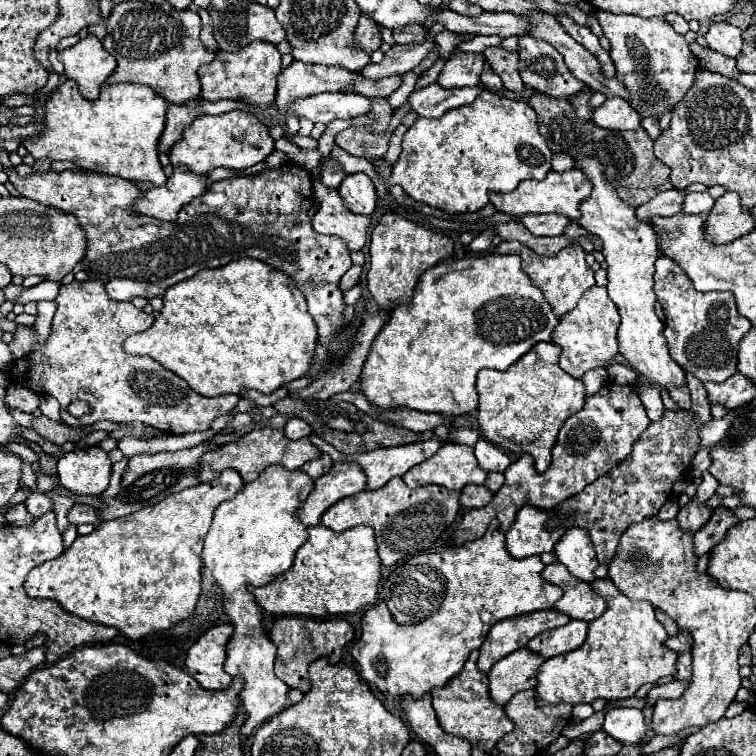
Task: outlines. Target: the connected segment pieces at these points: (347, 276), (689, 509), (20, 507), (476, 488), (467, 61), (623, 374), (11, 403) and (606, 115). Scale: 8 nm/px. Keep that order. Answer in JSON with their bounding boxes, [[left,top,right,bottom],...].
[[340,265,362,291],[676,499,712,535],[5,503,34,525],[460,485,492,509],[438,51,482,89],[608,363,638,385],[6,383,38,413],[592,97,640,131]]

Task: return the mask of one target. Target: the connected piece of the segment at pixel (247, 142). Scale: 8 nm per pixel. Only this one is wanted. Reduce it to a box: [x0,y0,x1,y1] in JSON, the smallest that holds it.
[170,111,274,173]

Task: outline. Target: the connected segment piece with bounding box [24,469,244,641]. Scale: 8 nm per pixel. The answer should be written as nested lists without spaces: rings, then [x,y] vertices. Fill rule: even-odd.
[[[226,469],[210,483],[200,483],[196,487],[178,491],[156,505],[130,513],[128,517],[102,521],[90,535],[78,535],[60,557],[34,567],[26,577],[24,589],[30,597],[56,599],[66,611],[86,621],[118,627],[120,633],[132,641],[148,633],[168,629],[194,613],[196,601],[200,597],[202,541],[210,529],[212,513],[222,501],[232,499],[242,487],[244,483],[238,471]]]

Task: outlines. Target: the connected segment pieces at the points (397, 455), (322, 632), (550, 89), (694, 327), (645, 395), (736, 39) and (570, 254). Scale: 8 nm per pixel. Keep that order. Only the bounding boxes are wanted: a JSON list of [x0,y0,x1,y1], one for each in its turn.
[[310,435,444,491],[270,617,354,693],[518,35,584,97],[654,255,752,381],[636,383,664,421],[706,21,742,57],[496,241,596,317]]

